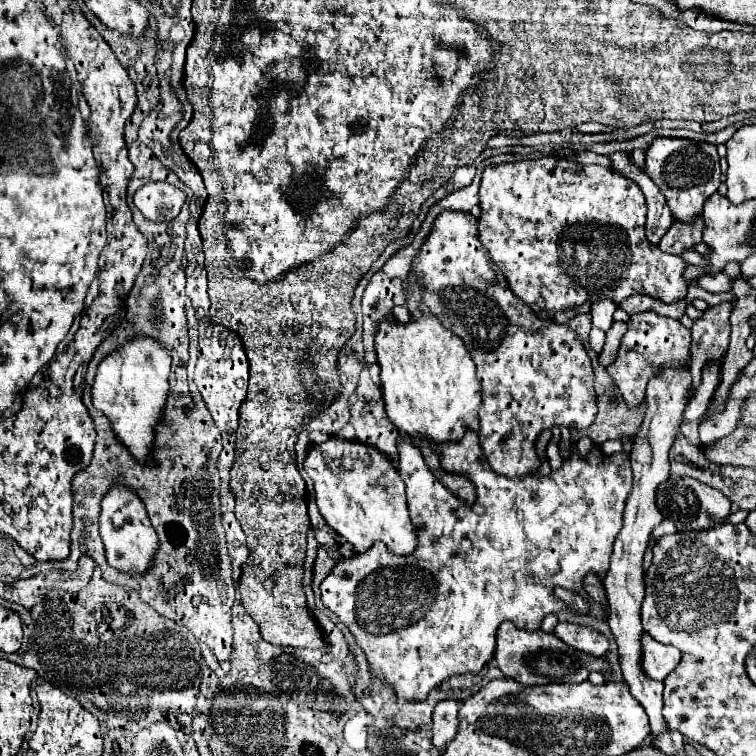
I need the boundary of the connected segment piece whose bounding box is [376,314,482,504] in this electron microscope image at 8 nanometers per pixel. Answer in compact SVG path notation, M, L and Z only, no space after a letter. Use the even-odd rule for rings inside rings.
M428 314L406 326L400 322L382 322L376 332L376 354L382 368L382 394L388 420L400 432L410 436L412 444L420 448L428 468L436 472L436 478L440 478L442 484L456 494L456 498L466 504L474 504L474 484L462 474L442 470L438 450L432 450L432 444L456 442L466 434L466 430L480 430L478 408L482 388L476 380L474 362L468 350L456 334L448 332L436 316Z

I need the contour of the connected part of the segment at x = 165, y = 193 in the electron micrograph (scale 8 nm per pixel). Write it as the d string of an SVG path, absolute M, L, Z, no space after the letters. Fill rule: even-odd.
M148 182L136 196L136 208L152 222L170 222L180 214L186 194L168 182Z

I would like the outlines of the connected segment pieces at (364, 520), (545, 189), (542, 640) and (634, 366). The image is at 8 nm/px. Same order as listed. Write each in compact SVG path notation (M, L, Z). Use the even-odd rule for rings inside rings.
M336 436L310 448L304 470L314 482L316 504L328 526L344 536L356 552L368 552L374 542L386 542L396 556L416 550L416 528L412 526L406 486L392 462L360 442L346 442Z
M552 156L488 166L480 182L480 208L480 242L488 248L492 262L506 276L510 290L534 312L540 312L542 308L548 314L556 314L580 306L586 300L596 302L600 298L622 302L632 294L646 294L666 304L686 296L682 272L688 264L680 256L666 254L658 246L652 246L644 236L646 200L642 190L638 184L632 184L632 180L614 174L604 166L584 166ZM608 284L614 296L596 294L606 292Z
M512 622L500 624L496 632L496 650L494 658L498 668L506 678L512 678L524 686L542 686L542 684L566 684L566 682L584 682L590 672L610 674L612 668L604 656L588 656L576 648L568 648L554 634L546 634L544 630L524 630Z
M640 312L630 316L628 332L622 338L616 360L608 366L612 380L616 382L624 402L636 406L644 400L646 382L660 366L678 368L680 364L690 362L690 330L682 326L680 320L658 316L656 312Z

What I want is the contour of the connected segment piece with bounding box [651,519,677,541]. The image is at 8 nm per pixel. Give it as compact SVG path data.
M663 519L663 521L652 531L651 535L657 541L666 533L668 535L675 532L677 532L677 528L674 522L668 519Z

